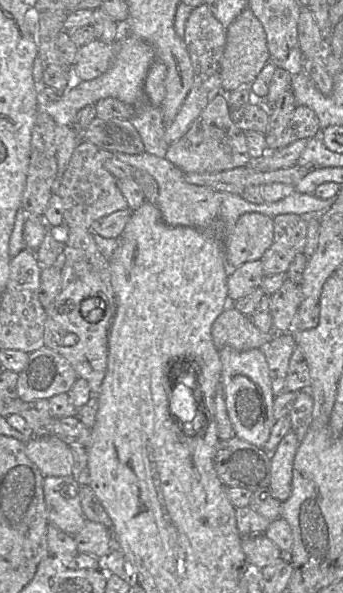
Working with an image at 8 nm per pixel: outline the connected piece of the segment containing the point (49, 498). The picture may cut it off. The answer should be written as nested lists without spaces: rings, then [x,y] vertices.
[[[45,476],[43,480],[49,523],[72,536],[80,532],[86,522],[80,503],[80,488],[72,476]]]

